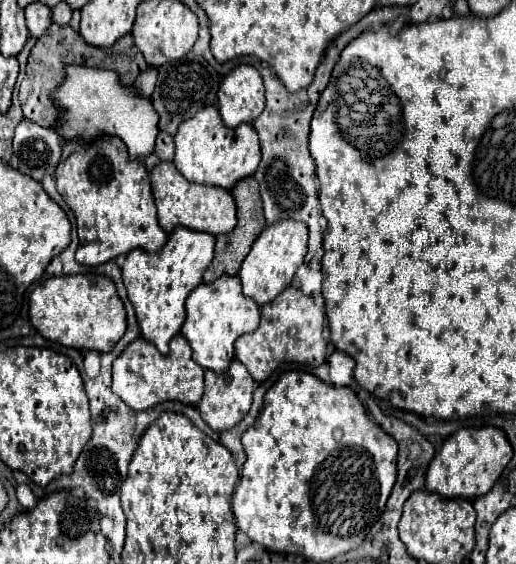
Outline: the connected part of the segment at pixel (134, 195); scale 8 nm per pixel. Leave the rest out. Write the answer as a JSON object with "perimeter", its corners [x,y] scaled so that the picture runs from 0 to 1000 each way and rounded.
{"perimeter":[[[196,243],[180,254],[126,254],[107,321],[110,339],[149,388],[149,466],[196,470],[227,452],[246,452],[254,441],[297,449],[320,434],[324,413],[304,392],[285,300],[269,282],[250,282],[231,243]]]}

